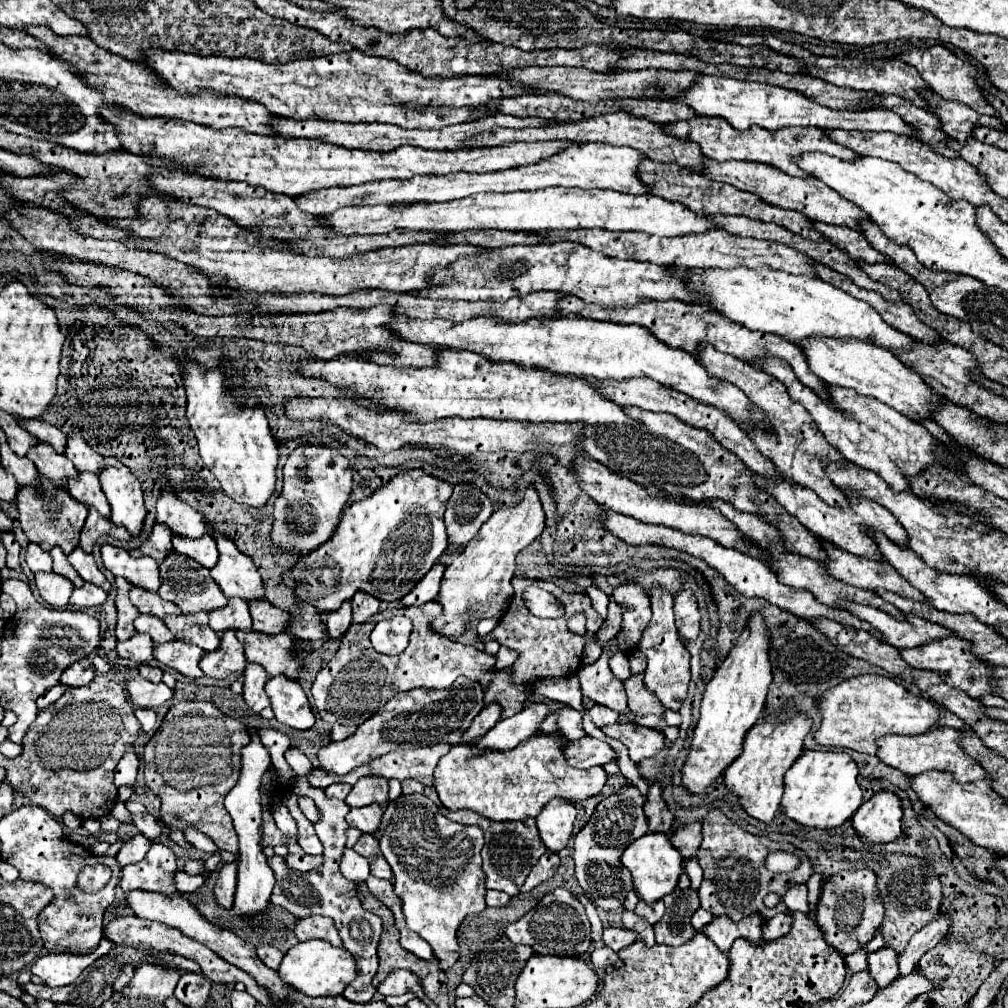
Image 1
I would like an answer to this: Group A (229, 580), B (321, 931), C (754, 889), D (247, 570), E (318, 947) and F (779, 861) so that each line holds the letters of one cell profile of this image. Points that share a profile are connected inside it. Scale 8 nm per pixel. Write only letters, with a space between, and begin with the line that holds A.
A D
B
C
E
F

